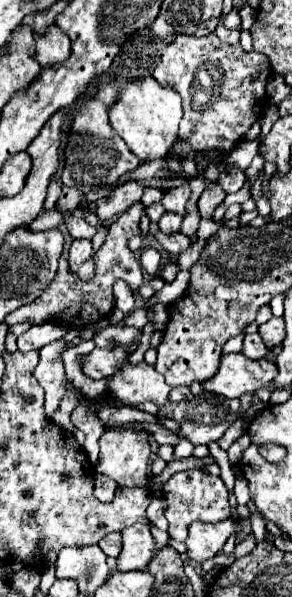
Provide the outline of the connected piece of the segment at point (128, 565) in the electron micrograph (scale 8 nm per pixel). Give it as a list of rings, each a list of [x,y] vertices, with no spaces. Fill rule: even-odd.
[[[135,523],[121,531],[123,549],[117,557],[119,571],[133,571],[133,569],[147,569],[153,557],[153,537],[149,525]]]

